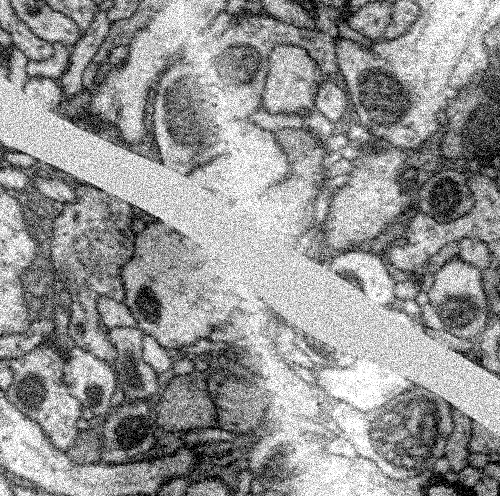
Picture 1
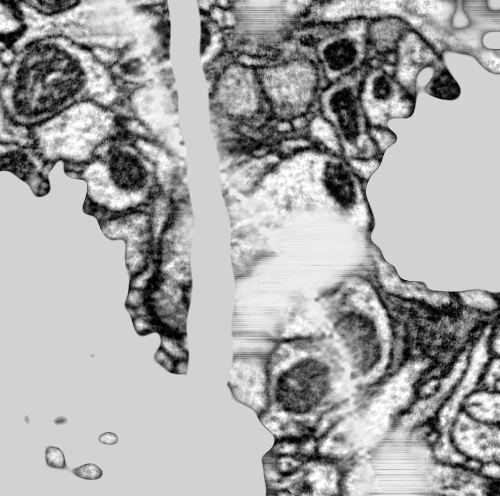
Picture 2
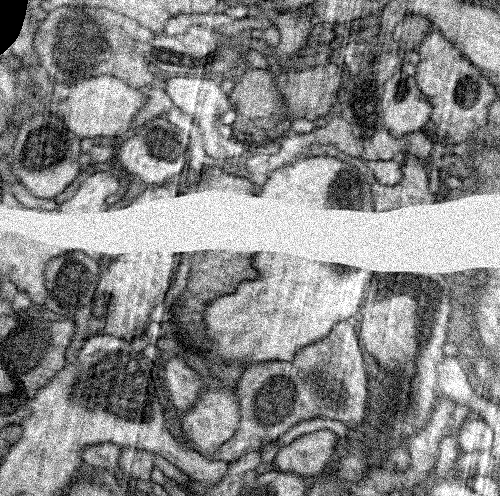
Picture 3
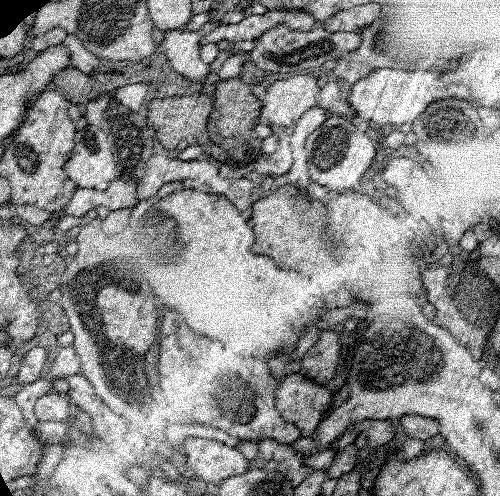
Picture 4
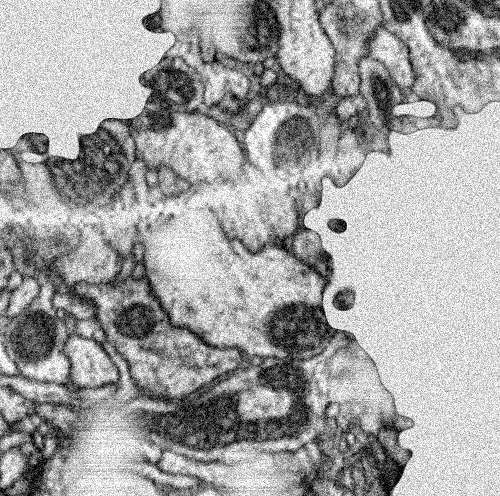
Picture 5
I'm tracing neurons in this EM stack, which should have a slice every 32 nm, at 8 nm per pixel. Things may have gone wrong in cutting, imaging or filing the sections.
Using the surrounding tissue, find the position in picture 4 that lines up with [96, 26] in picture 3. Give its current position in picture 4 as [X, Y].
[381, 22]

